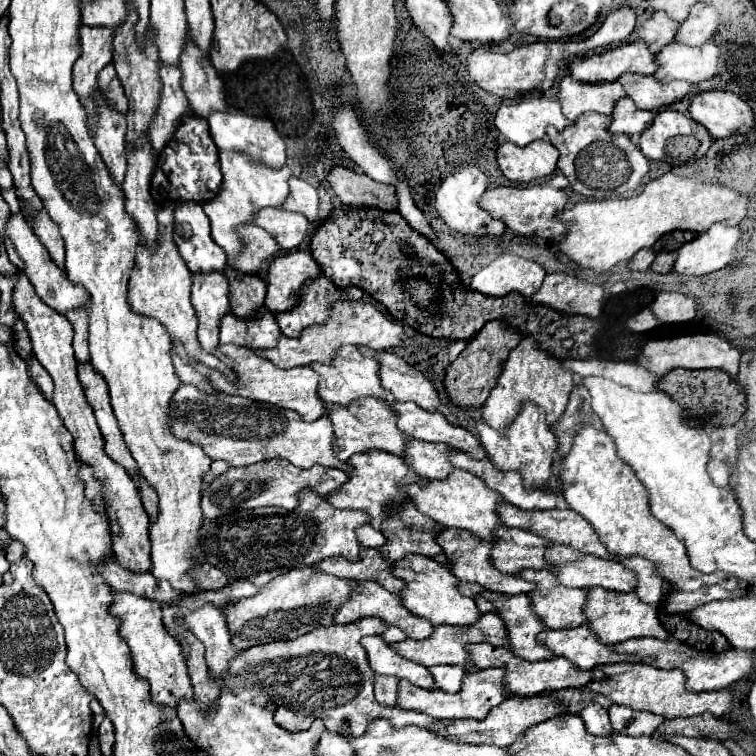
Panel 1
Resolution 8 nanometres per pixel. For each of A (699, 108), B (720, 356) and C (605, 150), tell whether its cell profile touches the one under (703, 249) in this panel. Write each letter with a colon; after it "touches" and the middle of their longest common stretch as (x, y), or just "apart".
A: apart
B: apart
C: apart

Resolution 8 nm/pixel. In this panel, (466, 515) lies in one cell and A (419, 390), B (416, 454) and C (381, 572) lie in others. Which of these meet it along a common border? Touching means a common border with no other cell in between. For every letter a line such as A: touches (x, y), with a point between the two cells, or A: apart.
A: apart
B: touches (442, 479)
C: apart

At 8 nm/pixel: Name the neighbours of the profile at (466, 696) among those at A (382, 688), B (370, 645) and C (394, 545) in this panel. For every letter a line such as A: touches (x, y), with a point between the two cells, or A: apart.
A: touches (397, 692)
B: touches (416, 685)
C: apart

